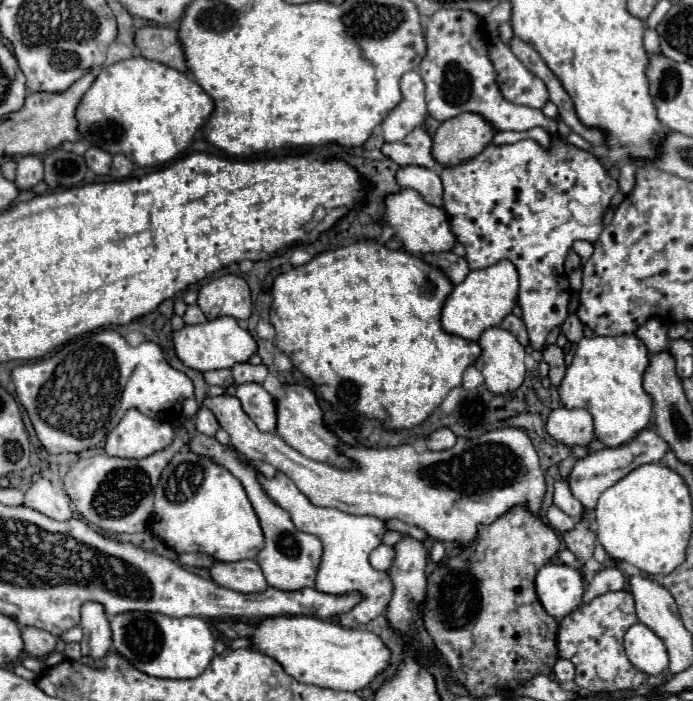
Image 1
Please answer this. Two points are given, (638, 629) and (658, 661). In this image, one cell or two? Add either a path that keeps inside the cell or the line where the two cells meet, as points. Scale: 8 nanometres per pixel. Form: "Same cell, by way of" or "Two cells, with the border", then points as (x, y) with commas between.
Same cell, by way of (652, 658)

